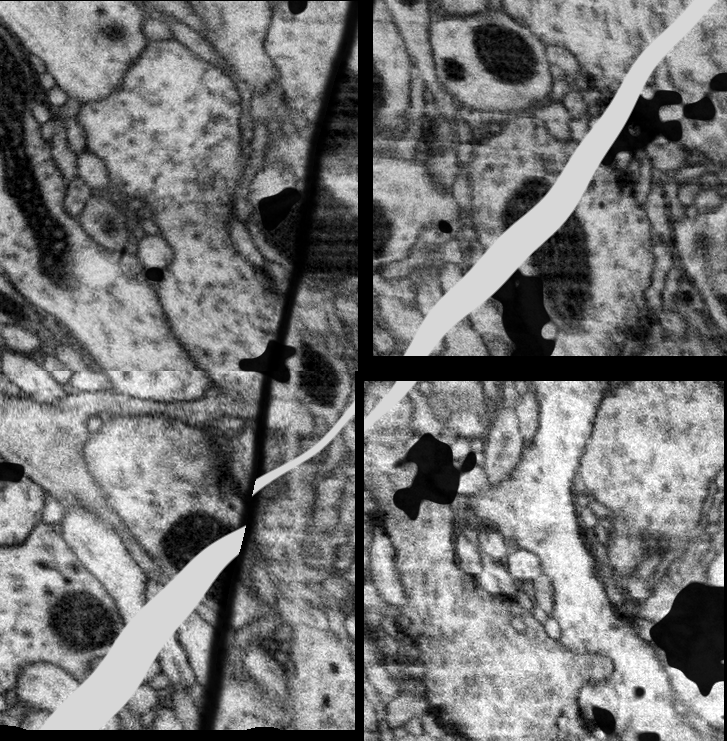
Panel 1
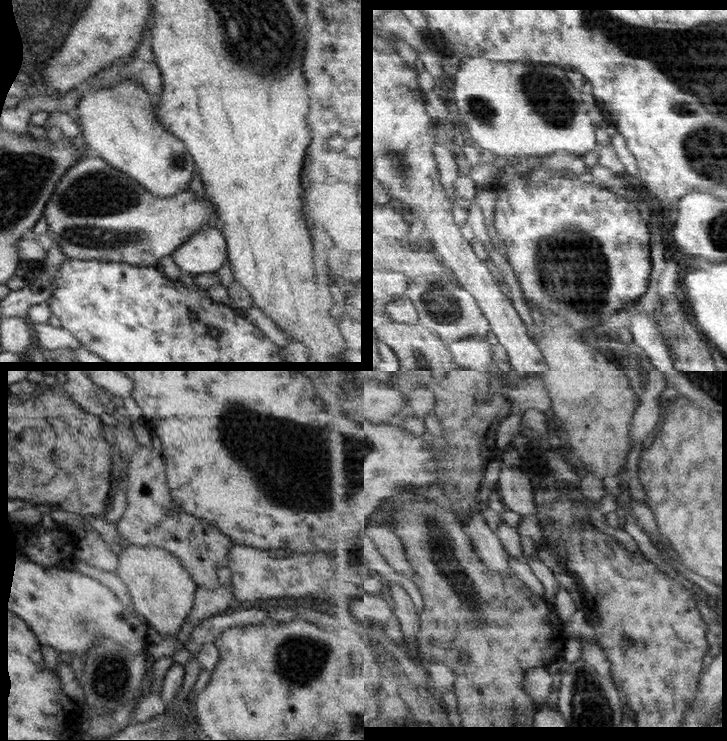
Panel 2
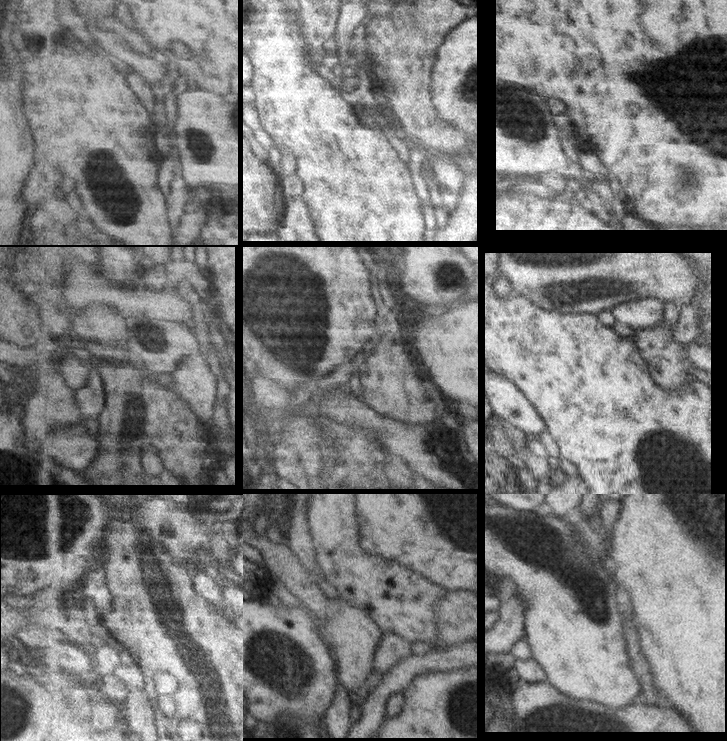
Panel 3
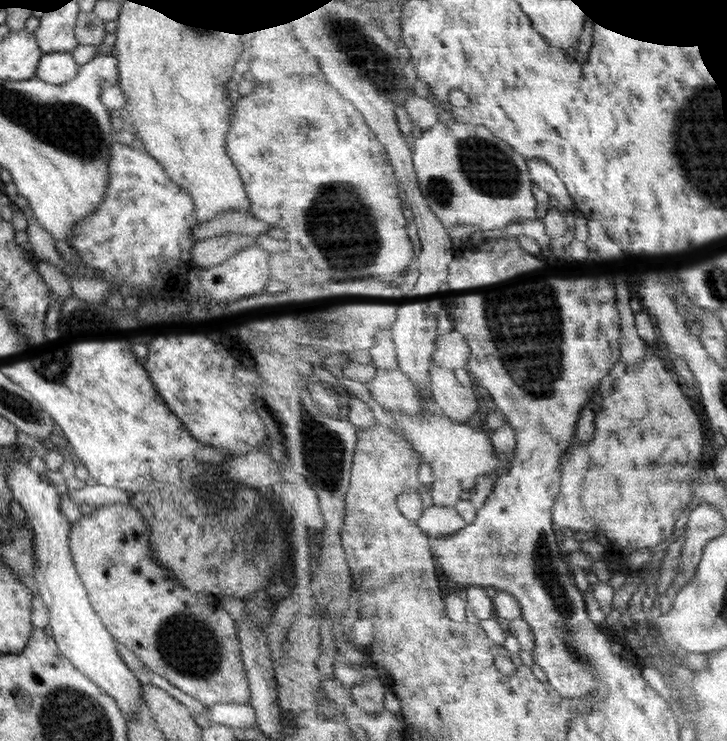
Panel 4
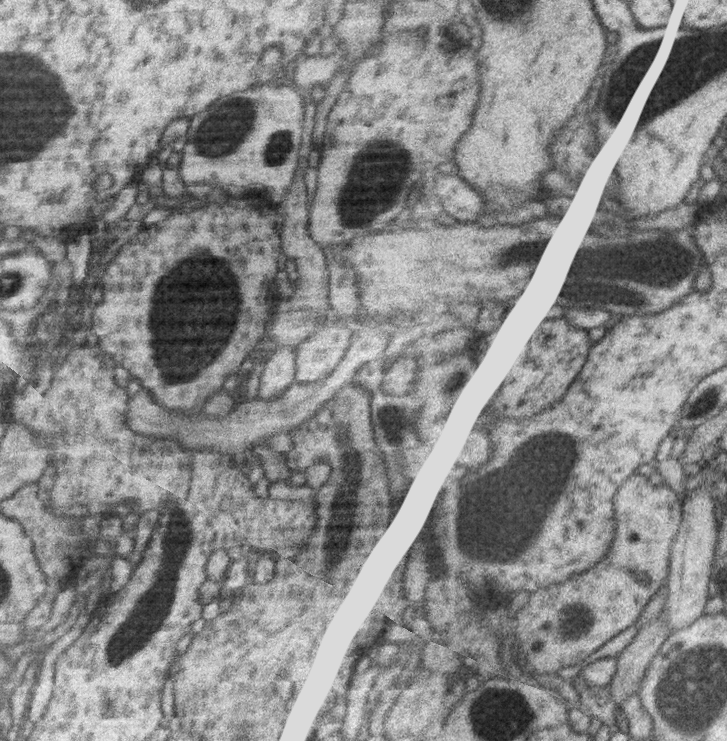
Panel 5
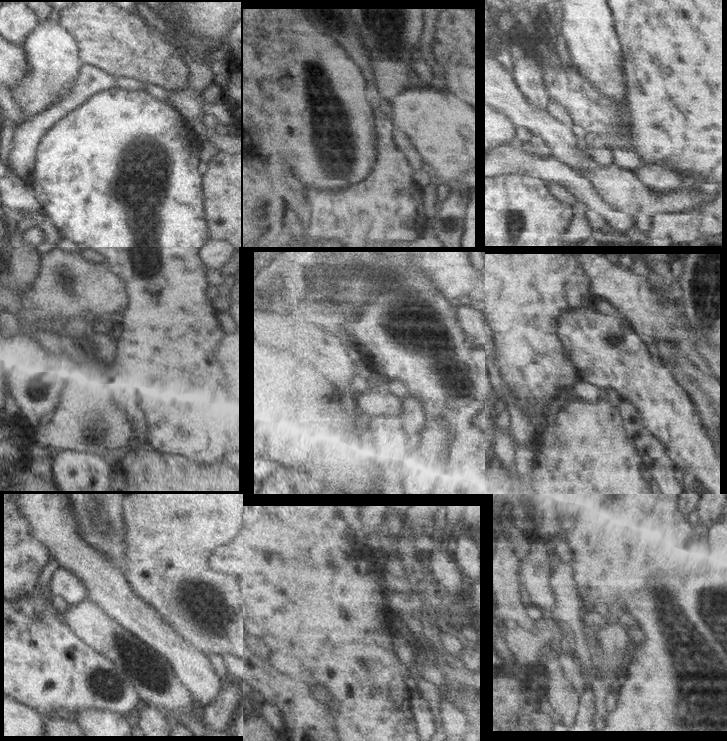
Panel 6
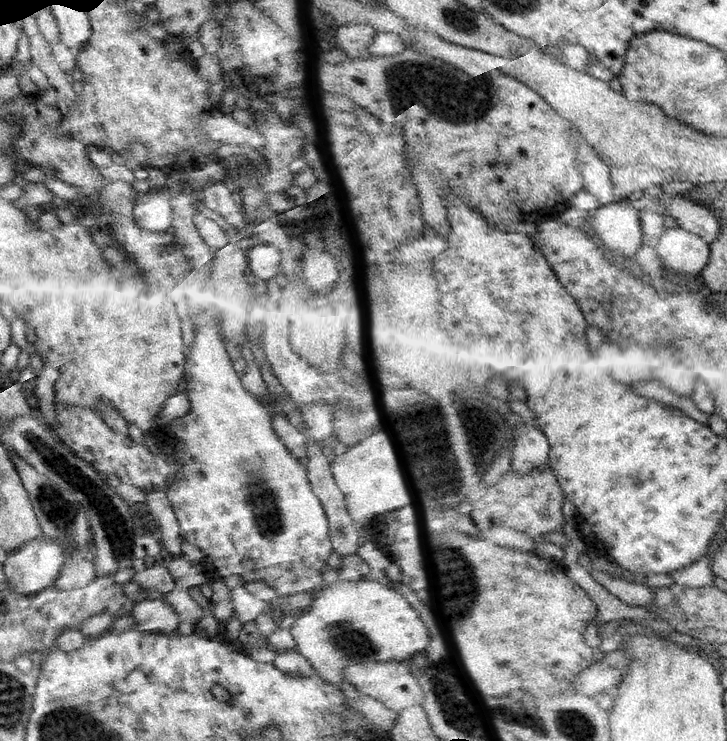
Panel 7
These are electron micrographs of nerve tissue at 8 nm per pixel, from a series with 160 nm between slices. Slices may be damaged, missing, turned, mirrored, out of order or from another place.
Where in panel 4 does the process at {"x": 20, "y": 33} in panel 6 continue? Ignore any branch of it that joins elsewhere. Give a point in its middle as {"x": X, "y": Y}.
{"x": 15, "y": 58}

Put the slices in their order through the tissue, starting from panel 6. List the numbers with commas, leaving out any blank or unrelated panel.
6, 7, 1, 4, 5, 3, 2

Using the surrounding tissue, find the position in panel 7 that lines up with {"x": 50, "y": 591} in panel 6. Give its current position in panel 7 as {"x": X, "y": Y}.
{"x": 604, "y": 57}

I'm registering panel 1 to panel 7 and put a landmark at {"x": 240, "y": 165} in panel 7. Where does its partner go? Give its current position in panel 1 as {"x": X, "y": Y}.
{"x": 440, "y": 582}

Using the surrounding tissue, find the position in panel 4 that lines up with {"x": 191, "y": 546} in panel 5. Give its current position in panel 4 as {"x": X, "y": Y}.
{"x": 529, "y": 580}

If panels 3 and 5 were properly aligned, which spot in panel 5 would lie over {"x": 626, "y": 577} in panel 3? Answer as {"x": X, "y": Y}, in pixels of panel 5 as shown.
{"x": 585, "y": 95}

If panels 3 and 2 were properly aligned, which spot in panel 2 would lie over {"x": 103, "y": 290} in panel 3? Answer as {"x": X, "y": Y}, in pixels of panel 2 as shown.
{"x": 390, "y": 263}

